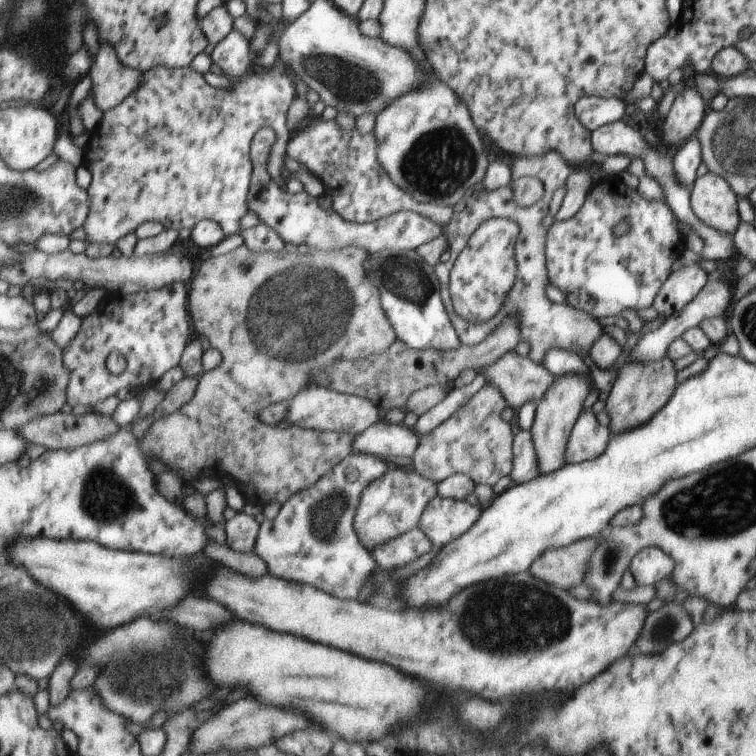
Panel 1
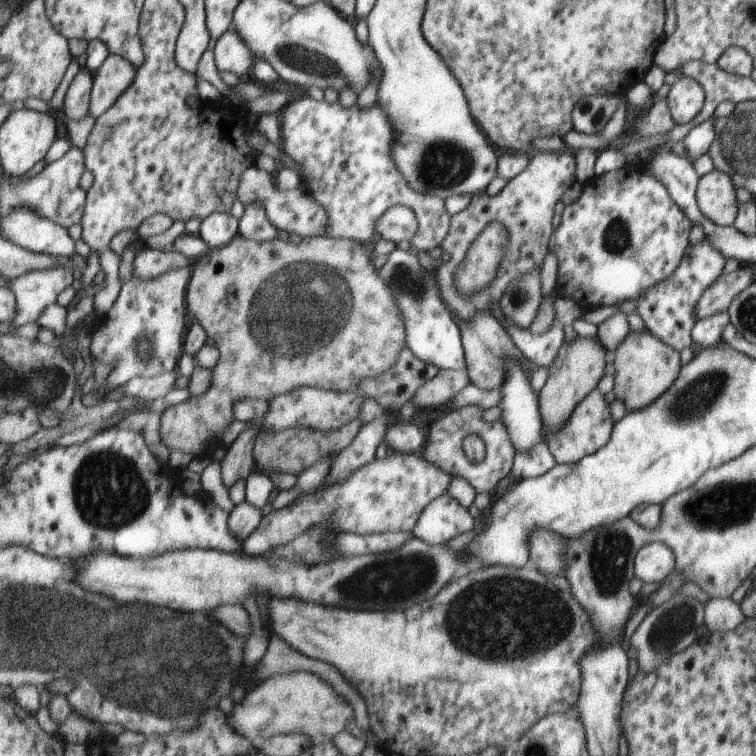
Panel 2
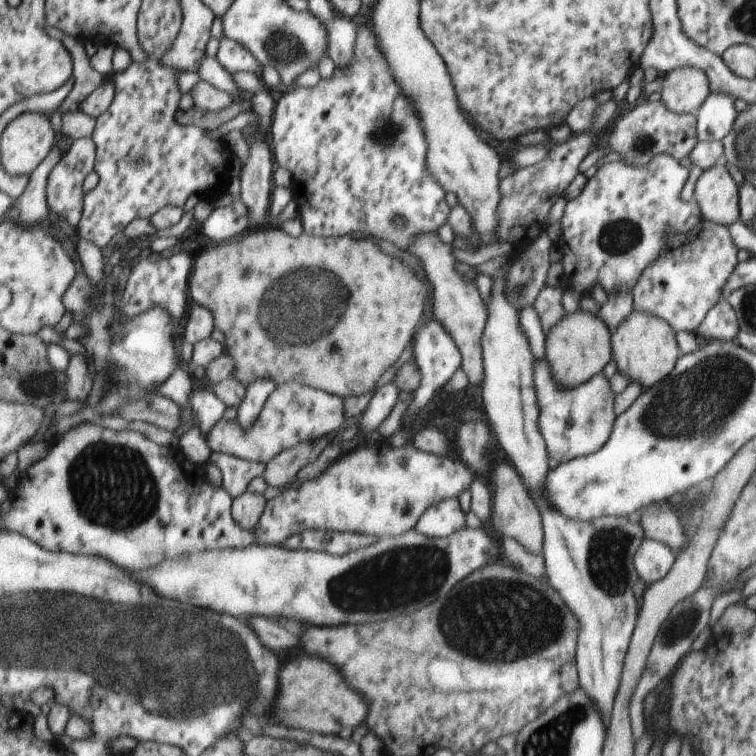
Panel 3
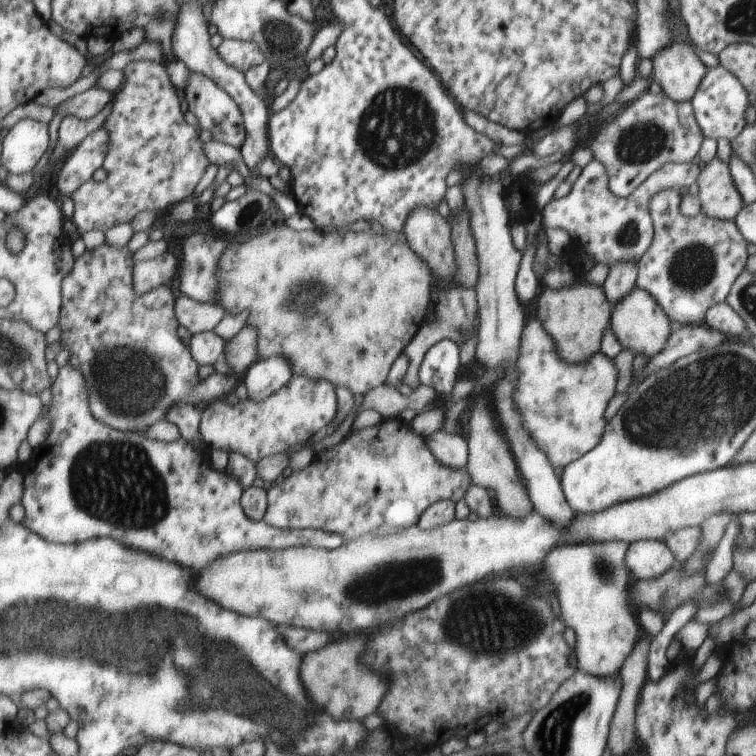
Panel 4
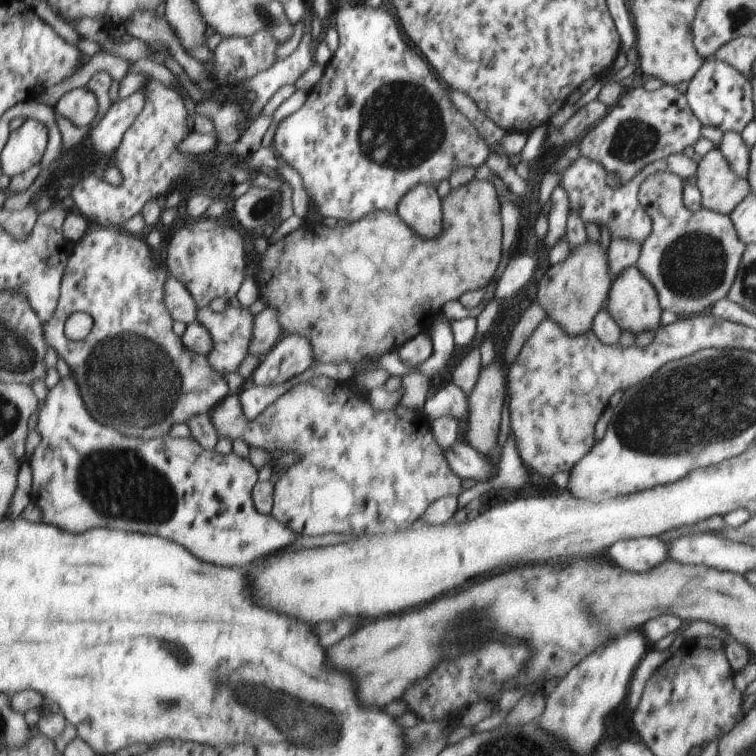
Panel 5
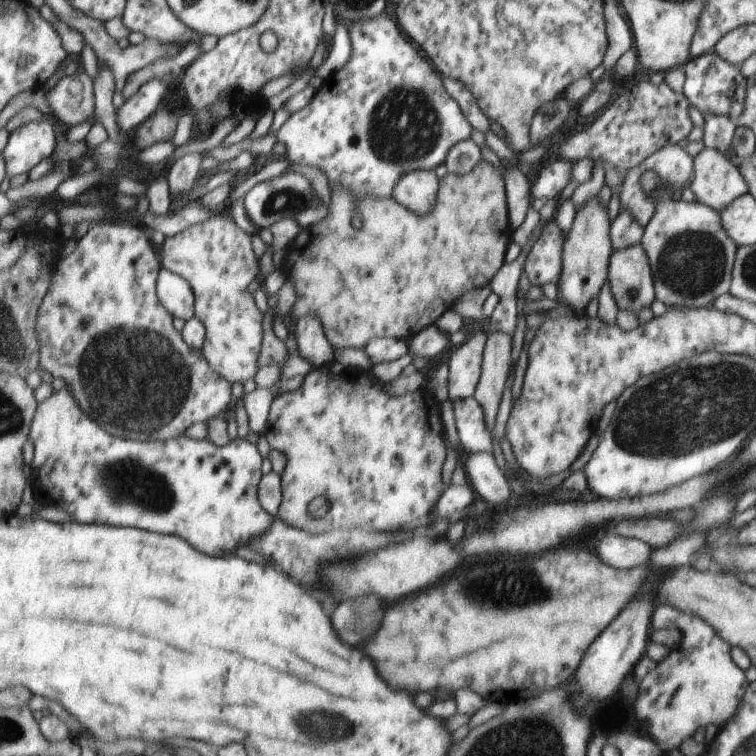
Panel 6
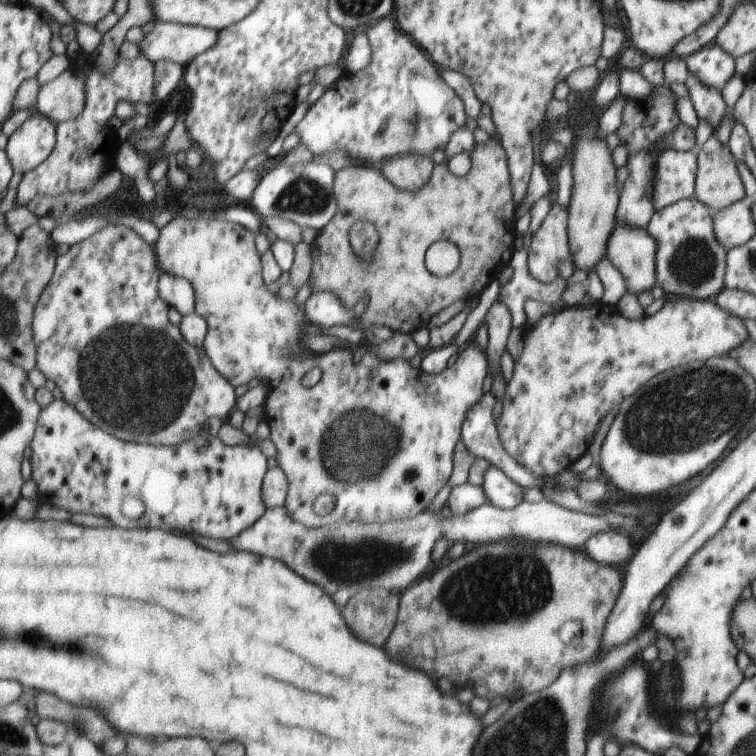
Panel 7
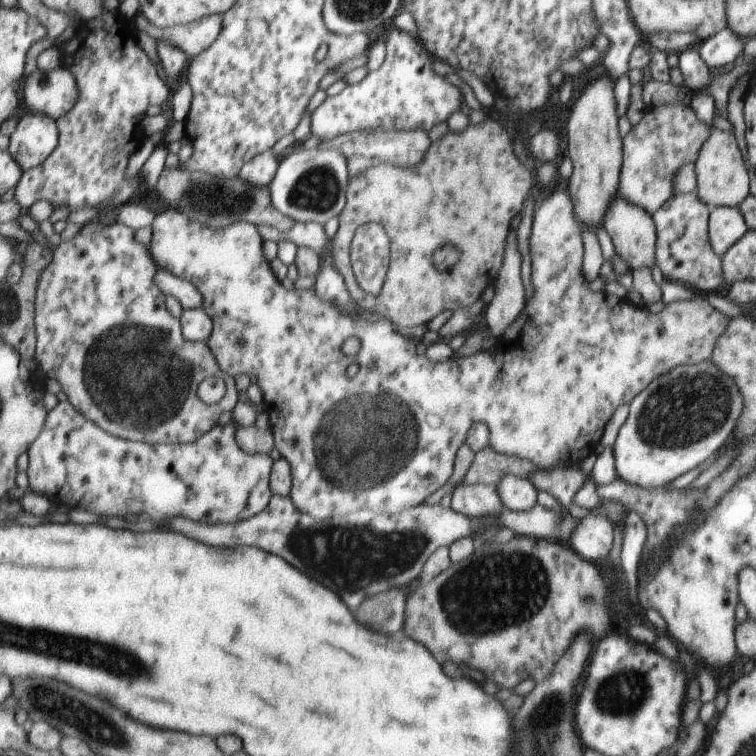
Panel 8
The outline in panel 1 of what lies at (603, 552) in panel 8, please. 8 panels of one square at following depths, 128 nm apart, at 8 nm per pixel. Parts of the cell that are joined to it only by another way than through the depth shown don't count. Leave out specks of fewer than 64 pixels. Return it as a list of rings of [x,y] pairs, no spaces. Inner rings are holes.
[[[644,547],[633,558],[630,572],[638,585],[655,585],[660,580],[669,580],[675,562],[658,547]]]

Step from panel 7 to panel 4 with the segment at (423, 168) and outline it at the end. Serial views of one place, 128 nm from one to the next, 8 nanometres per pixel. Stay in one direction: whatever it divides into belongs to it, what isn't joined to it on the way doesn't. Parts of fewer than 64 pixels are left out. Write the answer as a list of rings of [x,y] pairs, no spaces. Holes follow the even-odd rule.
[[[421,205],[409,216],[402,234],[404,234],[409,247],[429,265],[433,276],[439,283],[435,319],[422,325],[421,332],[409,344],[405,352],[409,365],[403,383],[415,391],[421,384],[419,366],[428,349],[444,339],[455,342],[460,348],[474,334],[474,318],[477,316],[477,311],[480,310],[480,304],[477,300],[476,288],[465,287],[453,281],[457,274],[457,262],[455,261],[455,246],[449,220],[440,216],[436,209],[429,209]]]

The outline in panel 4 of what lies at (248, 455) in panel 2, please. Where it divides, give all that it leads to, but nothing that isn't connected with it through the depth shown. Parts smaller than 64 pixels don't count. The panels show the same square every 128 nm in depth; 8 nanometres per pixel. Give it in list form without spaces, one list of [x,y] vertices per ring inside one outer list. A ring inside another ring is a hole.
[[[281,356],[270,359],[256,360],[243,374],[243,383],[246,385],[247,399],[262,402],[286,386],[294,376],[291,373],[288,361]]]

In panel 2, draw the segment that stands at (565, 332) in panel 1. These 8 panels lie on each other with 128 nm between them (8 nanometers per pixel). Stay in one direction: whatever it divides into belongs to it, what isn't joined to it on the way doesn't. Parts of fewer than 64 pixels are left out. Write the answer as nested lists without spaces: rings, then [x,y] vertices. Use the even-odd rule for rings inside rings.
[[[550,150],[550,152],[532,154],[526,168],[508,180],[498,194],[473,196],[466,208],[452,216],[449,232],[444,242],[439,244],[443,251],[450,253],[450,260],[441,264],[435,276],[441,290],[441,299],[452,311],[455,311],[458,317],[468,321],[475,313],[490,313],[491,303],[500,303],[510,284],[525,273],[541,270],[546,256],[546,244],[549,244],[548,238],[552,232],[554,206],[560,200],[560,196],[564,196],[564,193],[578,182],[573,152],[574,150],[569,150],[569,152],[558,153]],[[489,220],[501,222],[508,227],[509,243],[504,260],[497,277],[490,286],[466,297],[455,289],[453,274],[457,264],[464,260],[467,248],[482,232]]]

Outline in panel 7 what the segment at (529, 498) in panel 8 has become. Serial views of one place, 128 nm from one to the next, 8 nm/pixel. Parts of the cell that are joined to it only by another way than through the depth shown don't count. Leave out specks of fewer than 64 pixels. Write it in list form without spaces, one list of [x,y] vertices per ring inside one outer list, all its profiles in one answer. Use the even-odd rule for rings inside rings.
[[[493,464],[484,473],[481,484],[486,495],[486,500],[501,509],[511,509],[519,505],[523,500],[522,487],[510,480],[500,469]]]

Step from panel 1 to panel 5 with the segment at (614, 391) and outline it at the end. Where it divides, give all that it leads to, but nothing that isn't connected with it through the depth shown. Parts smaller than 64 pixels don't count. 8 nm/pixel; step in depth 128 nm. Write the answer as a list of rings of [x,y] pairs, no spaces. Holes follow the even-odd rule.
[[[635,265],[627,269],[620,277],[614,279],[613,290],[608,302],[608,312],[616,321],[621,330],[632,332],[635,336],[651,331],[656,334],[662,325],[660,314],[663,311],[660,303],[660,293],[646,276],[642,276],[640,269]]]

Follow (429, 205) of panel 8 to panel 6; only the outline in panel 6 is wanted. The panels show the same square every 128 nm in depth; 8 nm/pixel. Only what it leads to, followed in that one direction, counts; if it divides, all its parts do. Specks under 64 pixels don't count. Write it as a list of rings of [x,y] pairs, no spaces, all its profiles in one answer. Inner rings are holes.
[[[484,159],[464,176],[448,172],[444,179],[439,180],[438,194],[442,196],[438,196],[438,208],[434,208],[430,216],[410,212],[392,196],[388,199],[358,199],[346,189],[332,191],[328,214],[315,226],[298,233],[294,244],[284,249],[282,273],[285,278],[289,277],[295,288],[295,301],[289,316],[296,322],[306,315],[316,317],[333,349],[364,349],[373,338],[404,338],[408,334],[408,324],[420,328],[432,325],[438,314],[442,314],[444,308],[450,308],[456,298],[474,286],[483,285],[478,284],[478,278],[484,276],[484,282],[488,282],[490,276],[494,276],[494,270],[502,266],[502,256],[510,242],[504,181],[500,172]],[[356,213],[362,218],[359,229],[352,223]]]

